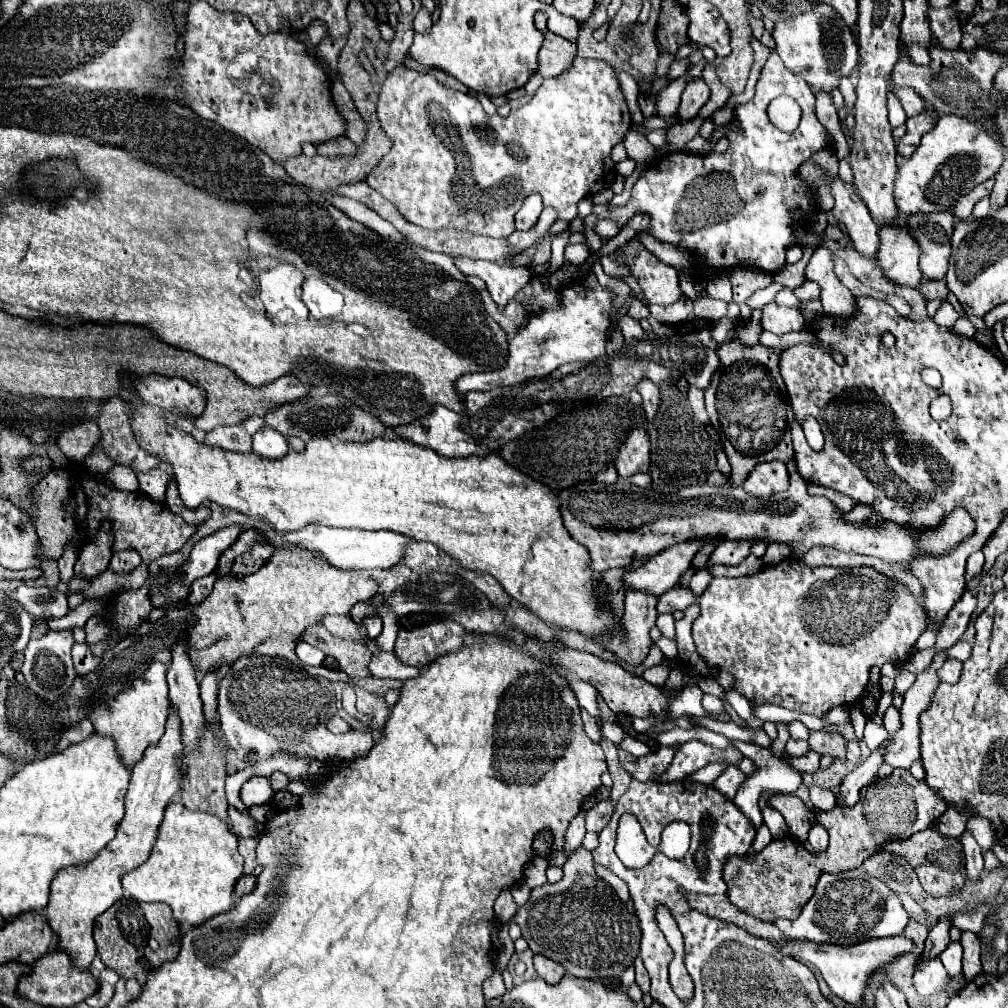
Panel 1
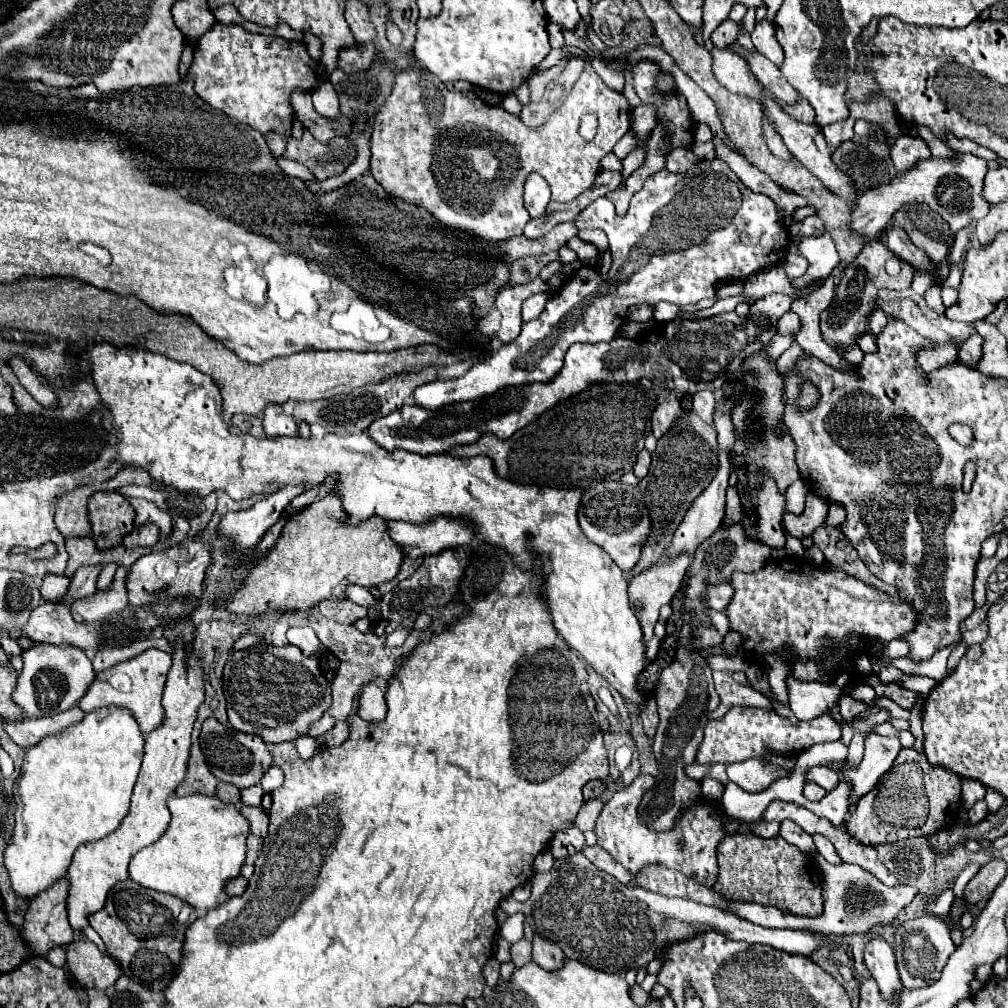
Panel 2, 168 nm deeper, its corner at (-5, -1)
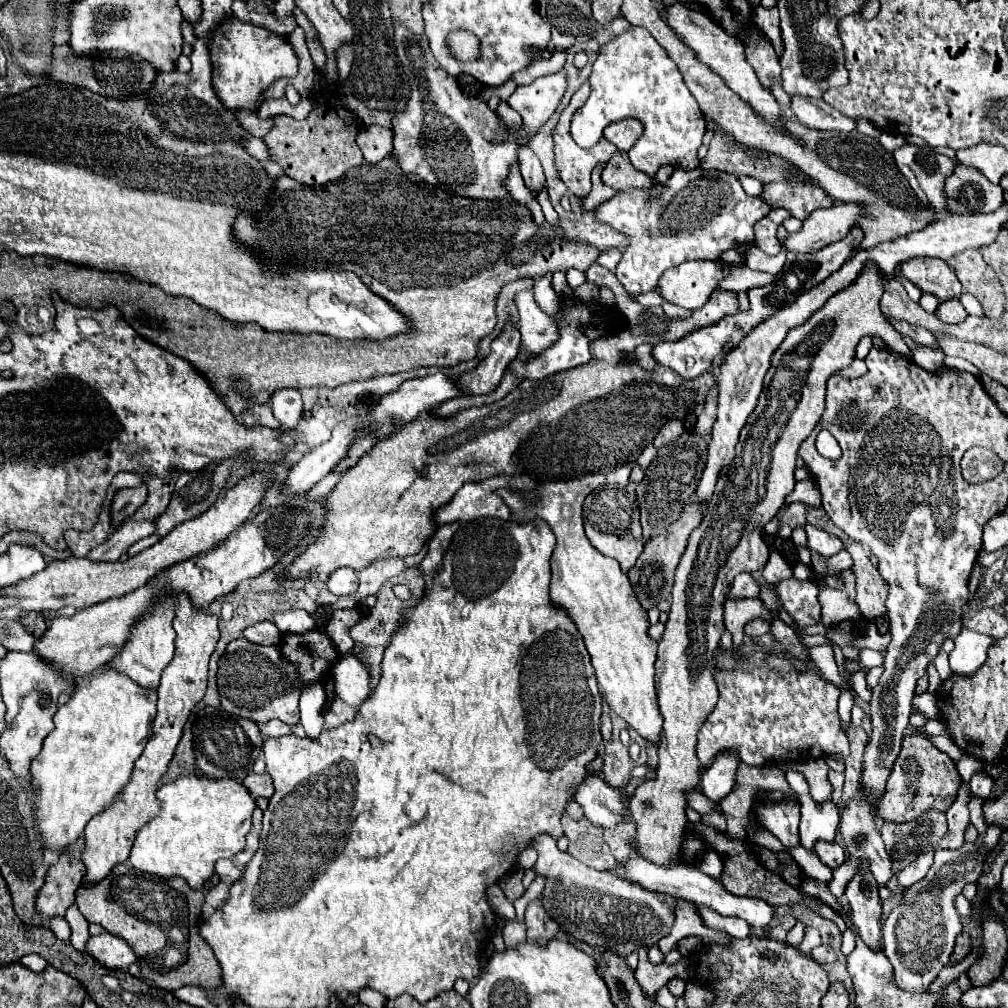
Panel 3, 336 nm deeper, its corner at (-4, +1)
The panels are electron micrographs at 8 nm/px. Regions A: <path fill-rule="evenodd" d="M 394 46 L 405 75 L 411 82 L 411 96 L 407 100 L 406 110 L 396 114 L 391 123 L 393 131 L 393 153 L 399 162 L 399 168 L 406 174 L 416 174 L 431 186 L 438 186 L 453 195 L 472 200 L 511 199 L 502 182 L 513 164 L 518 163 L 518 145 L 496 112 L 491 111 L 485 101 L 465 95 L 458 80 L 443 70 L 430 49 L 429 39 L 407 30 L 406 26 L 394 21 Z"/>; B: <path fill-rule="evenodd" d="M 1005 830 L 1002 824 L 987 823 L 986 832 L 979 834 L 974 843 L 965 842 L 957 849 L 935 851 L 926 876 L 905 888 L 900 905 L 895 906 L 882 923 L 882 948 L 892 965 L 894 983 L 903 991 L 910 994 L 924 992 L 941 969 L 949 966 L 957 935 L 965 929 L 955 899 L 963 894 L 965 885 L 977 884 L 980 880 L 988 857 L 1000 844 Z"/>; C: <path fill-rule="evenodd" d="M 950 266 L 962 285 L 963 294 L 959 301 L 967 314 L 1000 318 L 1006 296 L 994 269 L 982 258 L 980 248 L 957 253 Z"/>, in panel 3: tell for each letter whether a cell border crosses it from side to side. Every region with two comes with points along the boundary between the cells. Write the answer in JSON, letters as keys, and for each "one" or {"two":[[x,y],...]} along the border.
{"A":"one","B":"one","C":{"two":[[963,292],[969,292],[978,301],[983,315]]}}

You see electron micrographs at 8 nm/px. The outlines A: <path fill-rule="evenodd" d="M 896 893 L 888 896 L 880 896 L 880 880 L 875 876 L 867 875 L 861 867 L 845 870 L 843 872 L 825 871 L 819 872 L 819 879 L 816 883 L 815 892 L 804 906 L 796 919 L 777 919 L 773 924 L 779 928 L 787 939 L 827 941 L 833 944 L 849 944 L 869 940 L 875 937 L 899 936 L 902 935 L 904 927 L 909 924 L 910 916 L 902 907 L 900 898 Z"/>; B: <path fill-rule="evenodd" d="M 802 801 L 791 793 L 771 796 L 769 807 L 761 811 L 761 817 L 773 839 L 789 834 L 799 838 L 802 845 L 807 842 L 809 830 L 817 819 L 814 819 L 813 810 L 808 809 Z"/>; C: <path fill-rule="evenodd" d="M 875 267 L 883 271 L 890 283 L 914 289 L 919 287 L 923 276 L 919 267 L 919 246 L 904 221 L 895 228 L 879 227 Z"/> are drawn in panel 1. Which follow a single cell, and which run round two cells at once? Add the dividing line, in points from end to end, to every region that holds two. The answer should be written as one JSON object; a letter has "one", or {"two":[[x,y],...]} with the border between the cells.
{"A":"one","B":{"two":[[769,807],[773,807],[782,816],[788,833]]},"C":"one"}

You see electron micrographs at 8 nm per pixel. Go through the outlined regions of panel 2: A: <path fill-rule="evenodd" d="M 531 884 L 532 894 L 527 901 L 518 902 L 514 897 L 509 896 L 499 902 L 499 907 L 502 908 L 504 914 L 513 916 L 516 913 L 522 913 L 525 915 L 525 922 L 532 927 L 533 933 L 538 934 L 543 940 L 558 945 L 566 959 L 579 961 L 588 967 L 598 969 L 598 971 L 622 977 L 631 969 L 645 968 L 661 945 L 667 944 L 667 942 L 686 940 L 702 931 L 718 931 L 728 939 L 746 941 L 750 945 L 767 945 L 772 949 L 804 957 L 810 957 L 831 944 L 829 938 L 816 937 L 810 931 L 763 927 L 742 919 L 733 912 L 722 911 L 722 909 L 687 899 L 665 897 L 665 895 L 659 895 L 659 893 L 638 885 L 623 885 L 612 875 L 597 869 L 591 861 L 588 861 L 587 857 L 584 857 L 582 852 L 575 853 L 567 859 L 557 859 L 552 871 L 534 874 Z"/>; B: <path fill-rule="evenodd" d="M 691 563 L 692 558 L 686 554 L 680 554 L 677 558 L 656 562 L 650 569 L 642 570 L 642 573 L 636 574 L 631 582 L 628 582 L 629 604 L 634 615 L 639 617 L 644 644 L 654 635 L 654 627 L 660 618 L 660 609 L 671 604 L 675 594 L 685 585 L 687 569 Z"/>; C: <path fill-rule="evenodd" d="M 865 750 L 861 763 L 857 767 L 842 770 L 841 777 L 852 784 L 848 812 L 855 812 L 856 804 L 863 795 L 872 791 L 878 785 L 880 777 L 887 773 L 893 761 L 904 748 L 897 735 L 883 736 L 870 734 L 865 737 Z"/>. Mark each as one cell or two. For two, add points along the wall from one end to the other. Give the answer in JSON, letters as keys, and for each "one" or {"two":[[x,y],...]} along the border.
{"A":"one","B":"one","C":"one"}

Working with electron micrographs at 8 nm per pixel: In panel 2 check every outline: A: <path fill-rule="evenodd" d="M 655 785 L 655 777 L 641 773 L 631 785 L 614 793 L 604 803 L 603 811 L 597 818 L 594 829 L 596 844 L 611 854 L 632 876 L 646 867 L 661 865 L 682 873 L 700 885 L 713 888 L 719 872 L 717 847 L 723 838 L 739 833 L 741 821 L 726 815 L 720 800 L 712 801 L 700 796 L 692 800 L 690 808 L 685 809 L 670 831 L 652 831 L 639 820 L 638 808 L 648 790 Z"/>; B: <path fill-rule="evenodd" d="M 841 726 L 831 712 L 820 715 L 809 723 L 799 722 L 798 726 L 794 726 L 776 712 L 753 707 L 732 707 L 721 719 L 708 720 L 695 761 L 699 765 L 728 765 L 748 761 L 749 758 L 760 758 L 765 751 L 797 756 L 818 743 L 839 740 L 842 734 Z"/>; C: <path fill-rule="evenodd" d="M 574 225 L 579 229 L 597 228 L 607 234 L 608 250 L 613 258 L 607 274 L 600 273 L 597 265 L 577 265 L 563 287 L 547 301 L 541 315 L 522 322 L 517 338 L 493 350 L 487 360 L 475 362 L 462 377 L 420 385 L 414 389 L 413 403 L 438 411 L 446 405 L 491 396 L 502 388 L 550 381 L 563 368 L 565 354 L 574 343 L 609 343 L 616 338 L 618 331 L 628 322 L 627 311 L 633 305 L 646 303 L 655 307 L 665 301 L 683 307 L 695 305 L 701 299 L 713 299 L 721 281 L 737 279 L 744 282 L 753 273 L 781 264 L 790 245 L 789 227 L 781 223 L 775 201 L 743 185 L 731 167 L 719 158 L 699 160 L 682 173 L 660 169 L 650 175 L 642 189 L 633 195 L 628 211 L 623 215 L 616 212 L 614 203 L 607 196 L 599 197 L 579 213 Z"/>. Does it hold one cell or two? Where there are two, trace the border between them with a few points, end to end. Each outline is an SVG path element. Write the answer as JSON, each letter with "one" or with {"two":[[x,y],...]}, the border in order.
{"A":"one","B":"one","C":"one"}

